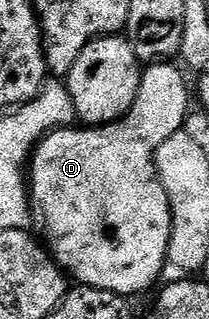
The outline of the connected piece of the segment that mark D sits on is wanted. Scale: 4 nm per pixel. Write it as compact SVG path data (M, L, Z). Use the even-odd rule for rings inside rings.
M150 63L142 70L140 79L140 91L136 95L136 103L127 111L121 121L113 121L110 125L99 125L97 127L63 127L55 129L54 132L46 134L38 142L28 162L28 192L32 198L33 208L42 216L42 225L46 228L44 245L51 257L57 261L71 278L74 277L79 286L92 289L103 289L109 293L119 295L131 295L130 293L142 293L162 273L162 265L167 264L166 247L170 241L170 204L164 187L158 182L158 173L154 170L154 152L174 133L183 132L186 121L186 112L190 109L190 97L192 101L192 89L186 86L182 73L174 63Z

